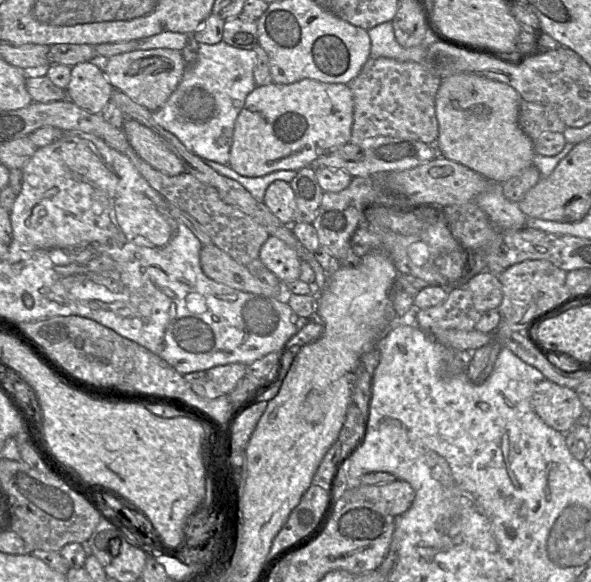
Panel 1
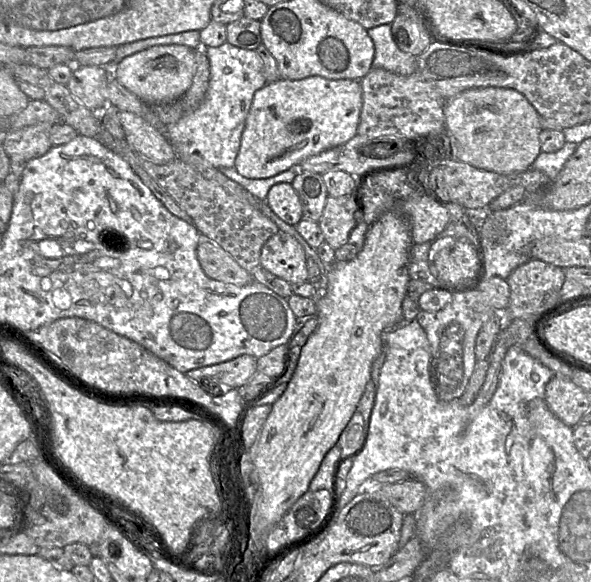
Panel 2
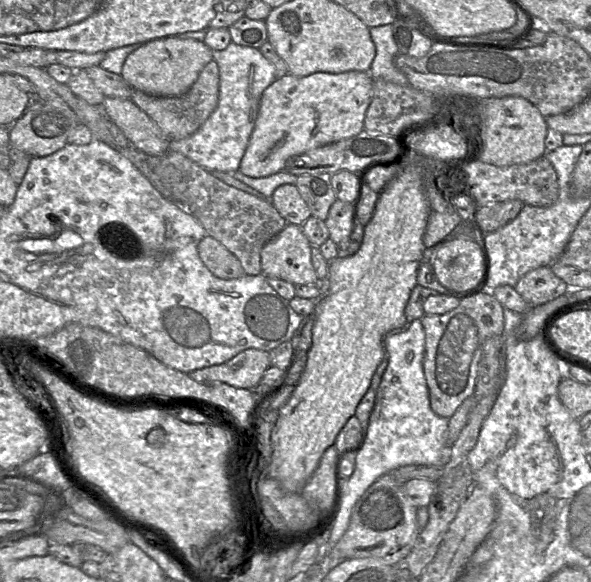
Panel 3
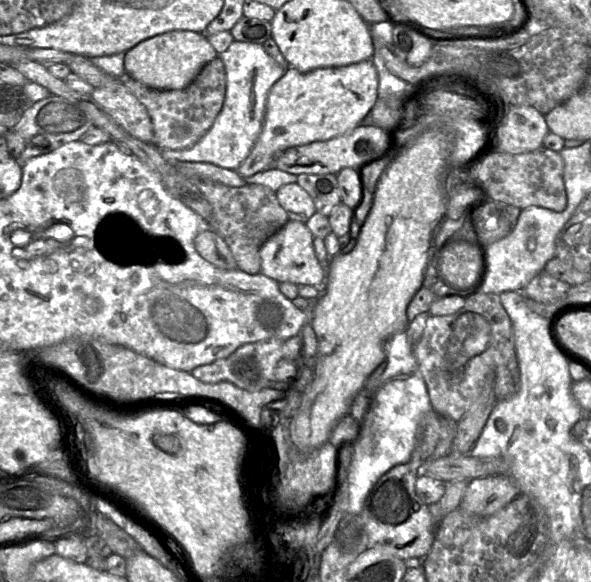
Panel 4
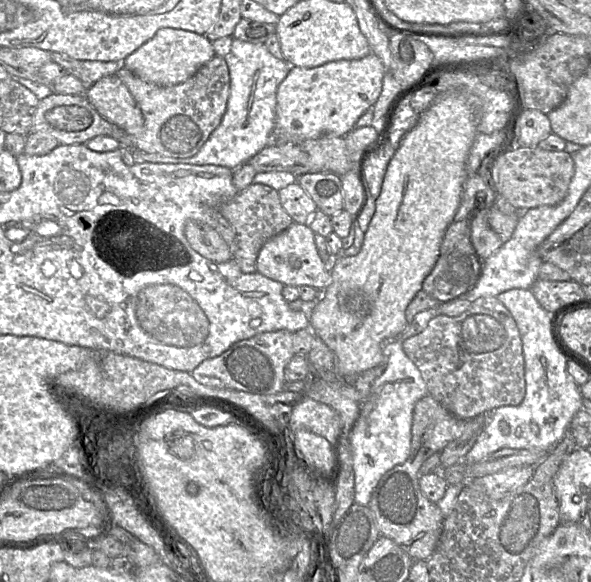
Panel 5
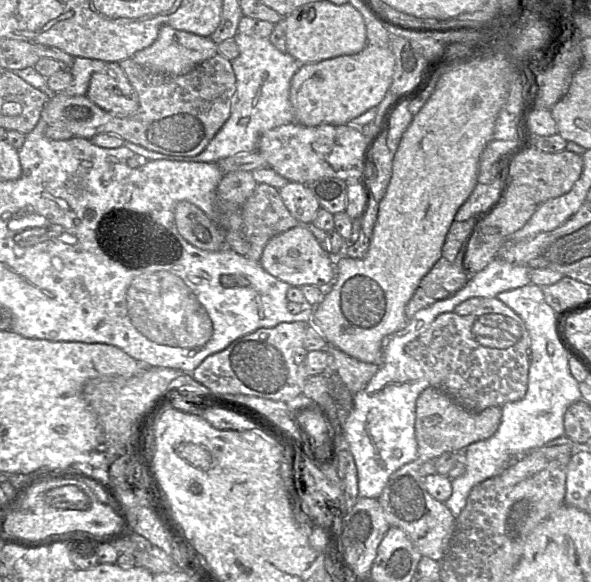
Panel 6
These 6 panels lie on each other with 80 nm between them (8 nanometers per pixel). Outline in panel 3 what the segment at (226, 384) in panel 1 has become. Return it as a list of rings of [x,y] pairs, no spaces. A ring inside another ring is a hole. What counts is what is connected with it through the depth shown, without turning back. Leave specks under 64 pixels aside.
[[[249,348],[230,360],[189,373],[199,383],[223,382],[236,388],[254,389],[270,366],[269,352]]]

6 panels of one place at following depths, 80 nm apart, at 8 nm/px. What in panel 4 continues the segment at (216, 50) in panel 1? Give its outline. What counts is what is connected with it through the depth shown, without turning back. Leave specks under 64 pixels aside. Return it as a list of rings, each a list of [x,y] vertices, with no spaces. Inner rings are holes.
[[[234,40],[225,52],[218,54],[226,70],[226,94],[223,107],[212,127],[191,148],[185,150],[160,149],[162,156],[184,170],[202,179],[231,187],[261,184],[277,191],[283,185],[297,182],[297,175],[269,168],[243,179],[236,171],[249,155],[261,133],[268,94],[285,70],[264,50],[262,44]]]

